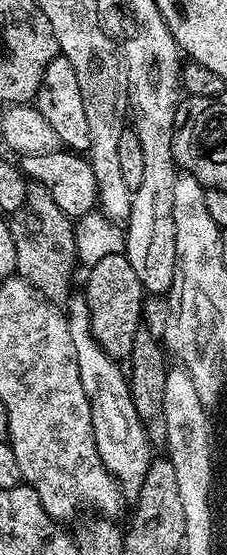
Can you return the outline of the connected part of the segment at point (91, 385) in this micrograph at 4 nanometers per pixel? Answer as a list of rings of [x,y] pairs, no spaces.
[[[74,292],[65,299],[64,313],[68,324],[68,333],[72,336],[72,348],[76,348],[76,368],[80,368],[80,384],[90,401],[92,408],[92,432],[96,440],[96,450],[108,472],[117,478],[122,493],[127,499],[138,497],[144,484],[146,469],[152,461],[152,443],[146,426],[137,415],[132,404],[130,383],[119,363],[100,348],[92,336],[90,309],[86,303],[85,293]]]

